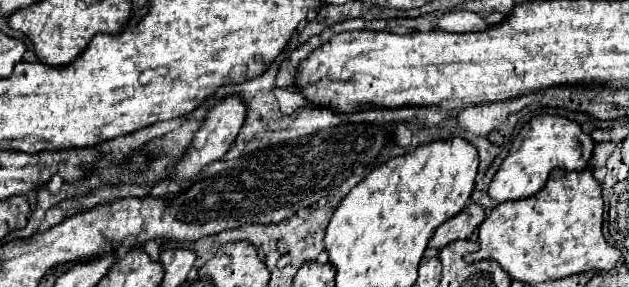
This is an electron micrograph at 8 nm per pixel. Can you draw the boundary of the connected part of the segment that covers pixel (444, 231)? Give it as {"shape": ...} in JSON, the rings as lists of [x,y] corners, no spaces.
{"shape":[[[469,203],[461,213],[457,213],[455,217],[451,217],[443,225],[439,225],[439,229],[435,229],[435,233],[429,241],[429,247],[443,249],[445,245],[449,245],[457,239],[467,239],[481,225],[483,219],[485,219],[483,207],[477,203]]]}

